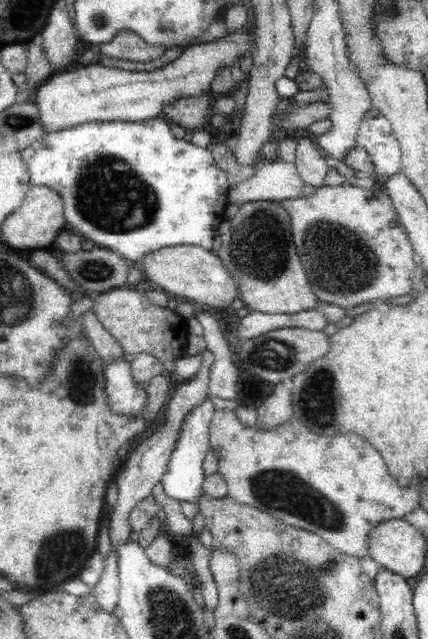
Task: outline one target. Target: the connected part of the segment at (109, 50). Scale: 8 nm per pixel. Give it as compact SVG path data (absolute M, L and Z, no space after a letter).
M118 31L110 43L98 44L100 56L125 59L128 61L152 61L160 57L165 49L164 46L149 45L144 39L132 31Z

